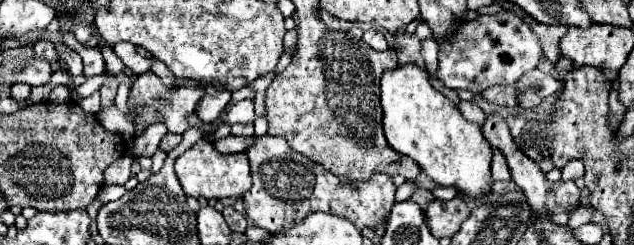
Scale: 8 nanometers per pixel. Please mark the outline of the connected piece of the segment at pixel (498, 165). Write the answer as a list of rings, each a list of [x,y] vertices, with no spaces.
[[[499,150],[493,152],[491,176],[493,176],[495,182],[499,182],[499,180],[511,180],[511,172],[509,172],[509,166],[507,166],[507,162],[505,162],[505,156],[503,156]]]

